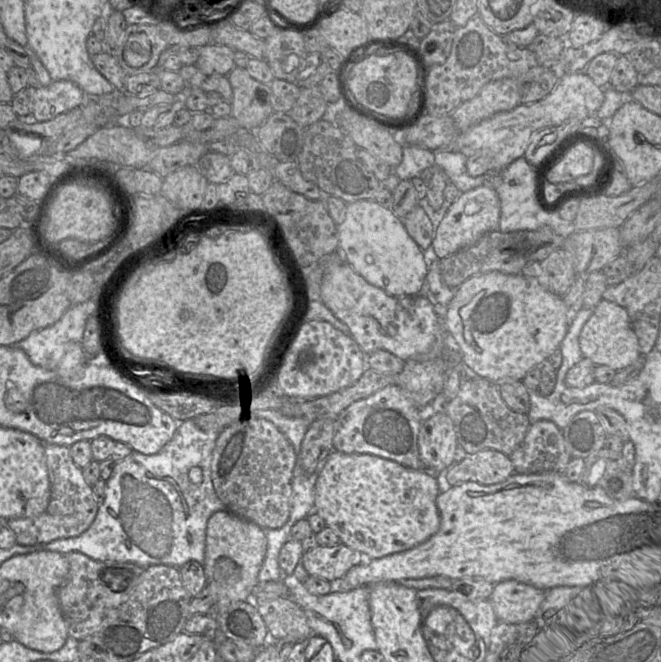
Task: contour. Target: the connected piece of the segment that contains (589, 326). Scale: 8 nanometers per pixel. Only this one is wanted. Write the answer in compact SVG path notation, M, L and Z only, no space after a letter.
M601 300L584 324L579 337L580 350L584 358L595 365L603 365L619 371L641 359L638 338L632 328L631 320L625 308Z

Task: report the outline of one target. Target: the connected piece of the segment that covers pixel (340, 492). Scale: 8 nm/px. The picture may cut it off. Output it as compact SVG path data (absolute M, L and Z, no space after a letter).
M333 451L324 462L323 468L319 473L315 486L315 508L318 514L323 518L326 527L331 528L340 538L340 543L349 548L361 552L366 560L382 558L384 556L409 550L419 544L422 544L433 536L440 527L440 514L436 505L436 498L440 493L437 483L437 477L429 475L423 471L416 471L400 465L399 463L369 454L346 454Z

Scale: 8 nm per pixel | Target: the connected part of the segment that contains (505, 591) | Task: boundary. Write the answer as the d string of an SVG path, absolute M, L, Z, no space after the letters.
M504 580L494 584L489 601L498 621L530 623L542 602L543 592L529 584Z

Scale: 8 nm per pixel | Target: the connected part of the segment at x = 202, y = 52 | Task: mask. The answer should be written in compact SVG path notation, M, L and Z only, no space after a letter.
M209 43L199 48L199 58L196 62L206 76L228 75L235 67L235 50L226 45Z

